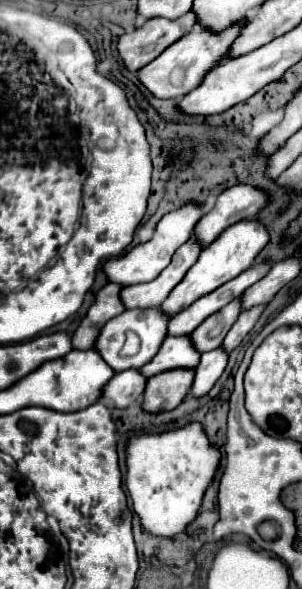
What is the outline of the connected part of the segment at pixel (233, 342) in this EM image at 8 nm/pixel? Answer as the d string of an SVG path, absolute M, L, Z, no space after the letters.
M262 305L260 307L252 307L250 311L244 311L244 313L240 313L240 317L238 317L238 321L232 325L232 329L228 331L228 335L224 337L224 341L222 341L222 349L224 351L232 351L234 347L238 347L240 345L240 341L248 335L248 331L254 327L254 323L258 321L258 317L260 317L260 313L262 313Z

